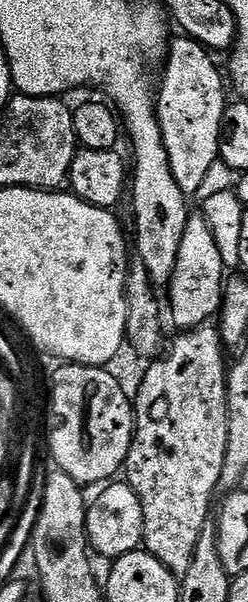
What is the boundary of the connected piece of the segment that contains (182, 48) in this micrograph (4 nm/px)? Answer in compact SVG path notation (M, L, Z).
M180 34L177 35L177 40L173 42L168 48L168 61L164 64L164 77L159 77L158 91L156 94L156 124L160 132L158 132L158 139L164 144L165 158L168 160L168 166L172 171L174 182L178 182L178 190L182 190L182 194L185 198L192 198L192 195L199 190L204 184L204 179L208 176L208 171L212 168L212 163L217 163L220 155L220 127L224 121L224 109L226 107L226 99L224 100L224 84L226 88L226 80L220 72L216 69L216 64L211 60L209 49L203 48L202 45L196 41L190 39L188 36Z

